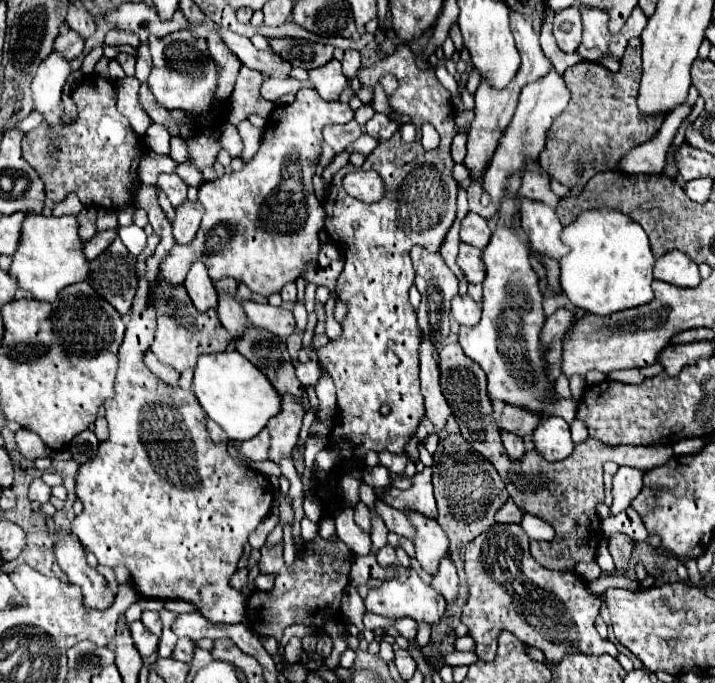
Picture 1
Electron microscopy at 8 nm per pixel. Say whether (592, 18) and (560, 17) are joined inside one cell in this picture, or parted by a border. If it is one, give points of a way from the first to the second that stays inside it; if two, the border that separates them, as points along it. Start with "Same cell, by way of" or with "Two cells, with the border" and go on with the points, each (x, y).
Two cells, with the border (576, 52), (576, 49), (578, 49), (578, 47), (580, 46), (583, 37), (581, 8)

